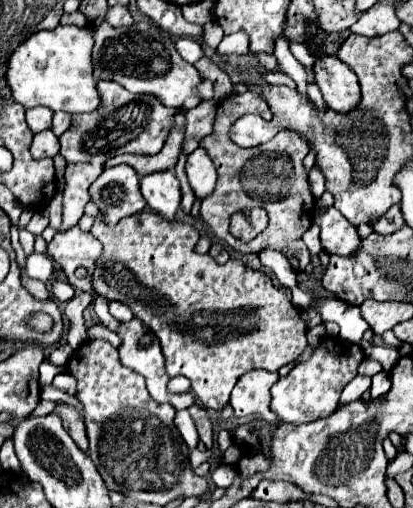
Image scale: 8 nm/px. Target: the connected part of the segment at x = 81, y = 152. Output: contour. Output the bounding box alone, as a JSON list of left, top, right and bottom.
[59,81,185,231]

